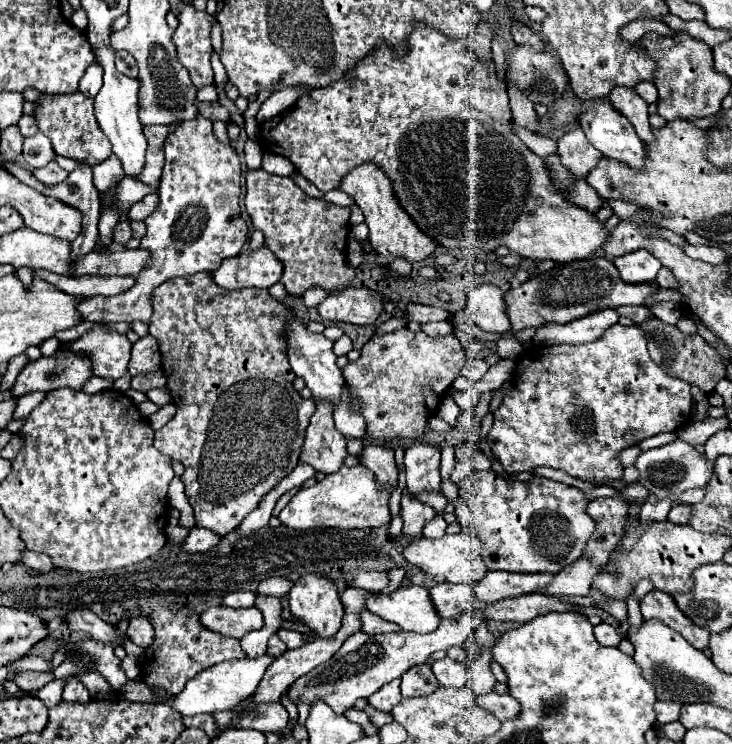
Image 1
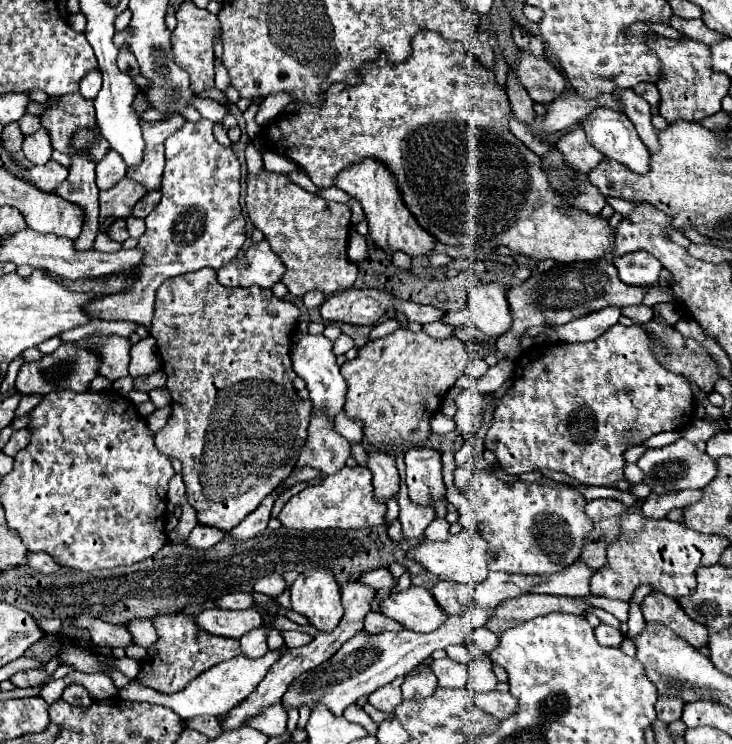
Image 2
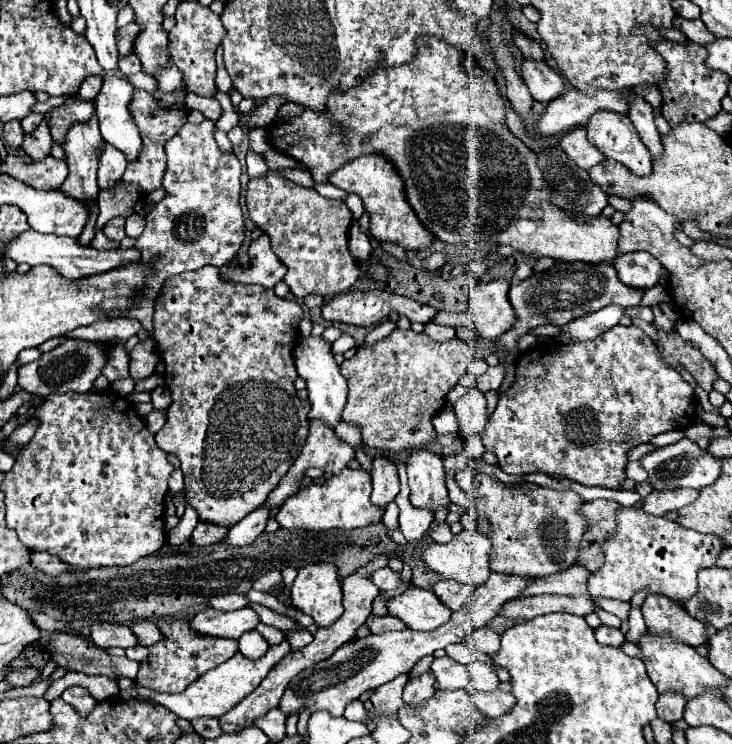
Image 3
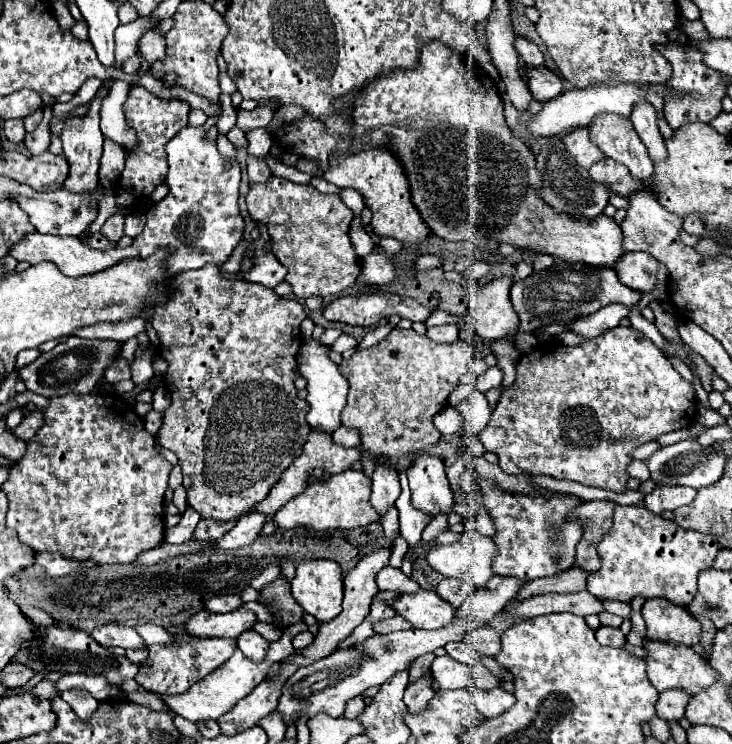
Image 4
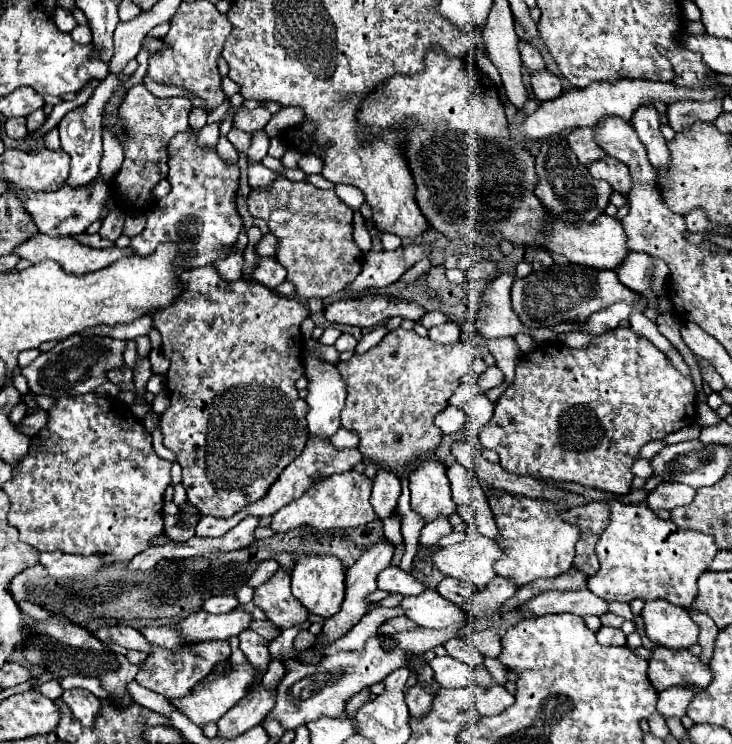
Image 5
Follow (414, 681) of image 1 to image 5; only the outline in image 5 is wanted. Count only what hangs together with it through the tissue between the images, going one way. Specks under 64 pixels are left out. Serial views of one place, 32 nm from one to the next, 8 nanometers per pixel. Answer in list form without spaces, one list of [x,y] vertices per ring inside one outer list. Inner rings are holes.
[[[416,684],[406,692],[406,706],[410,708],[412,718],[424,718],[432,708],[432,694],[428,694],[422,686]]]

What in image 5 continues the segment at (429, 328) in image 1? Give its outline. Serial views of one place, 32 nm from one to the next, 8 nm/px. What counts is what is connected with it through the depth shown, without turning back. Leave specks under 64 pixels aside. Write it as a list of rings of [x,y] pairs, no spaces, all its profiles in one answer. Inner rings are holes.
[[[444,322],[436,328],[430,328],[430,340],[440,344],[454,344],[460,340],[460,324],[458,322]]]

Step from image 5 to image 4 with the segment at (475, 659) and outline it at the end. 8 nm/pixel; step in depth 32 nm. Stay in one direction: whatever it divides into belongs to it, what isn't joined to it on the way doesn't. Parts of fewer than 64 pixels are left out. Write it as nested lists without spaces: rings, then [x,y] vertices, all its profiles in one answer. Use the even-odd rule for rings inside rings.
[[[460,640],[460,642],[448,642],[444,648],[446,648],[448,656],[452,656],[452,658],[456,658],[456,660],[468,664],[468,666],[474,666],[474,664],[480,662],[480,654],[470,644],[466,644],[464,640]]]

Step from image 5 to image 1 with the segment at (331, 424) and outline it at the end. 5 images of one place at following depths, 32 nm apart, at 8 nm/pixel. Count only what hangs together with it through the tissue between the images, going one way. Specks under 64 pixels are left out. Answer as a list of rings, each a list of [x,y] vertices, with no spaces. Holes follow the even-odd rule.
[[[298,318],[288,320],[286,330],[288,332],[284,332],[284,336],[288,340],[288,360],[290,360],[290,366],[292,366],[294,374],[306,380],[306,386],[310,388],[312,398],[314,398],[316,404],[326,400],[336,408],[342,400],[342,392],[346,388],[346,382],[344,382],[344,376],[342,376],[340,368],[336,366],[336,354],[332,352],[332,340],[328,340],[324,334],[308,332],[306,326]]]

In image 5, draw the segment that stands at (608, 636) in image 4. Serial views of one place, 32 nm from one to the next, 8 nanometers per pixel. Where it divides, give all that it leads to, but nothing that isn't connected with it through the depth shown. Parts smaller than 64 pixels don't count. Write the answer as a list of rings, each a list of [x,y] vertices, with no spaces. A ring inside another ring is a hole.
[[[600,628],[596,638],[602,646],[626,646],[626,636],[620,628]]]

